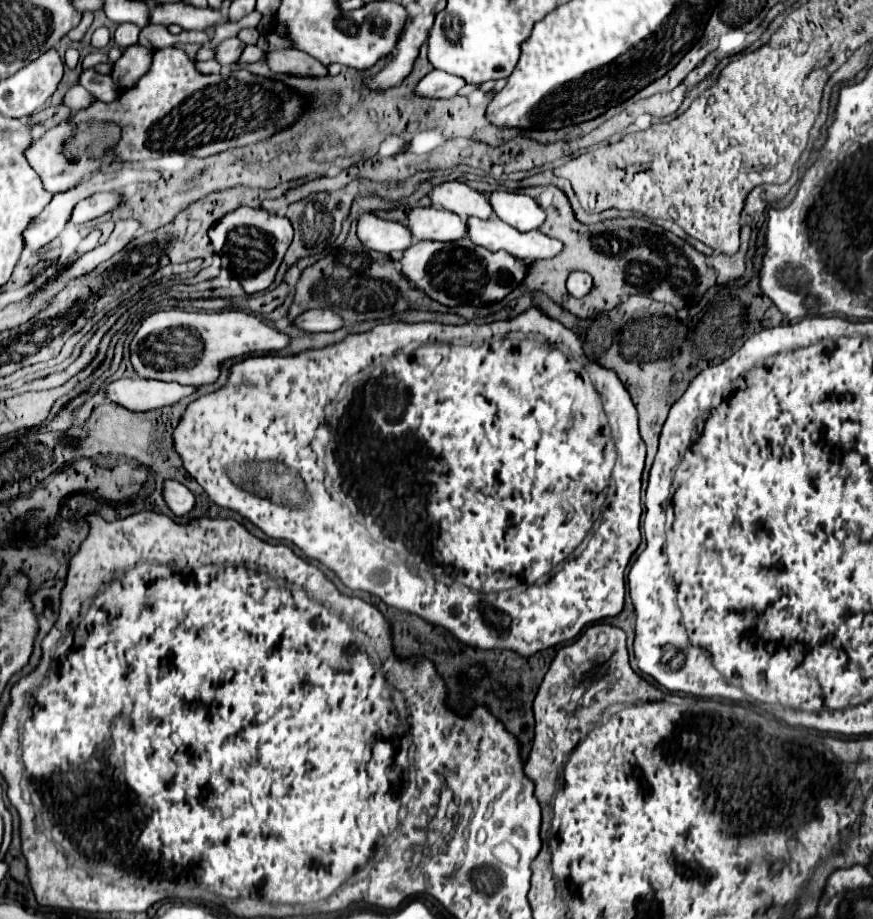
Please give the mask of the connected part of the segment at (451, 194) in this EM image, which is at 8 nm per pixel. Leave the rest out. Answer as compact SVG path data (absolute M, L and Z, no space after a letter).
M459 180L437 186L431 194L431 200L433 200L433 206L451 210L457 216L461 216L463 220L467 220L471 216L489 220L495 214L491 202L487 200L485 194L469 188L465 182L459 182Z

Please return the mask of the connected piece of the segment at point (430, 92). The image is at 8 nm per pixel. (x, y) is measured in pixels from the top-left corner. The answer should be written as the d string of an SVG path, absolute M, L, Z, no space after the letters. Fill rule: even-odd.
M431 70L413 90L413 96L421 96L421 98L453 98L457 94L457 90L465 84L465 80L449 74L449 72L441 72L441 70Z

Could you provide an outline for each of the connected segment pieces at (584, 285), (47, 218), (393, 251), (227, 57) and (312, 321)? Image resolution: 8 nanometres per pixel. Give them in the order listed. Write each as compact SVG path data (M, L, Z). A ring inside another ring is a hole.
M571 272L571 276L567 278L567 290L573 298L587 296L591 288L593 288L593 280L587 272Z
M79 184L67 192L53 194L51 202L37 214L27 230L23 232L25 238L25 254L35 254L45 248L65 226L71 216L73 206L79 202Z
M373 214L359 218L357 236L367 248L389 254L393 260L401 260L403 252L413 244L413 234L407 226L375 218Z
M229 38L215 48L215 60L219 64L233 64L241 56L241 52L243 52L243 44L239 42L239 38Z
M311 310L297 318L295 326L307 332L335 332L345 326L345 320L333 310Z

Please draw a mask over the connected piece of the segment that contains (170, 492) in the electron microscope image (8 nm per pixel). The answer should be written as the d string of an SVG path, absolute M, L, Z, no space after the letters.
M175 480L165 482L163 498L175 516L187 516L195 508L195 496L191 494L191 490Z

